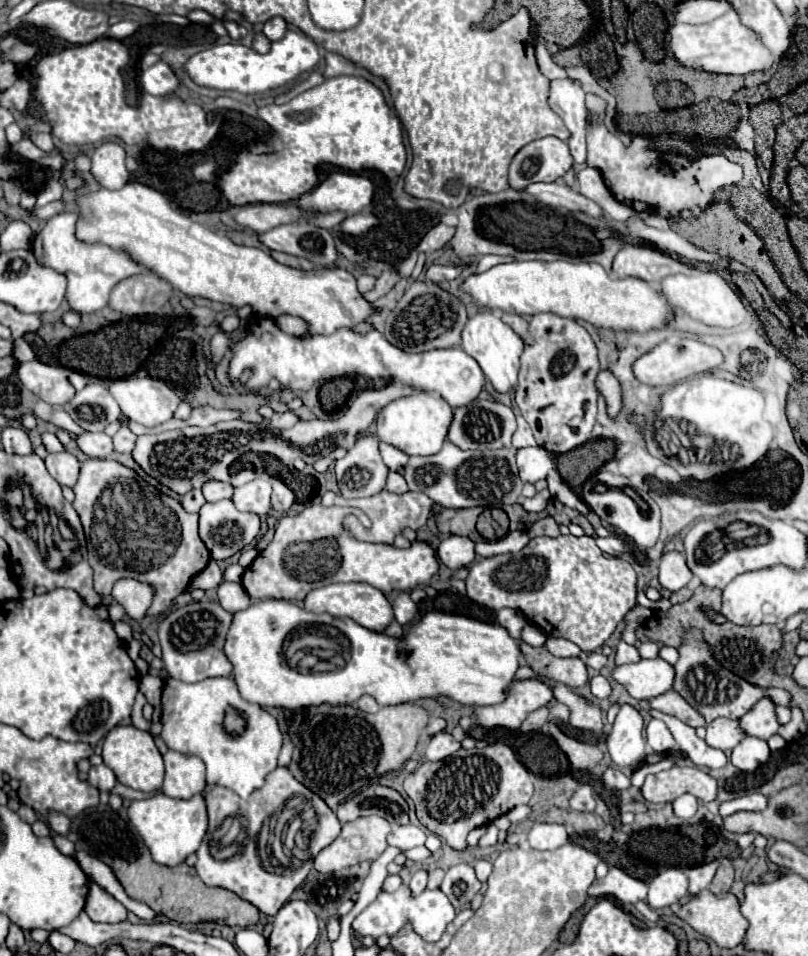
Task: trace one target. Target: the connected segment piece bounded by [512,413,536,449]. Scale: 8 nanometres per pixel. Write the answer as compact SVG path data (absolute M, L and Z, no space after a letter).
M518 413L516 417L518 417L518 429L516 429L514 437L512 437L512 445L514 445L516 449L520 449L520 447L530 447L530 445L536 445L536 441L534 441L534 435L530 433L530 425L526 425L526 419L524 419L520 413Z

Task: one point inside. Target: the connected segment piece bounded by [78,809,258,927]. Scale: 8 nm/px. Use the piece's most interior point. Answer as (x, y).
(105, 834)

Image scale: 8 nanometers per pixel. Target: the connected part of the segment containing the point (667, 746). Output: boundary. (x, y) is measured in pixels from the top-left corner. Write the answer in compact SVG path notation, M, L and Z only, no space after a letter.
M652 719L652 721L646 725L646 741L648 741L648 745L652 747L652 751L654 751L654 753L660 753L660 755L678 751L678 745L676 745L670 729L668 729L666 723L660 721L660 719Z

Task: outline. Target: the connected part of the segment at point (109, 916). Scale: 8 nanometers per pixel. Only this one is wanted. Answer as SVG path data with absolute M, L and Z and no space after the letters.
M90 883L90 893L84 911L96 923L118 923L128 919L128 909L122 903L114 901L106 891L102 891L94 883Z

